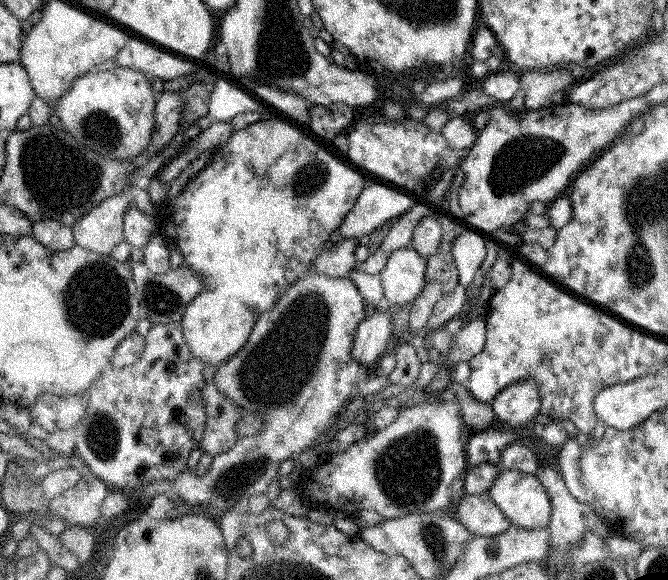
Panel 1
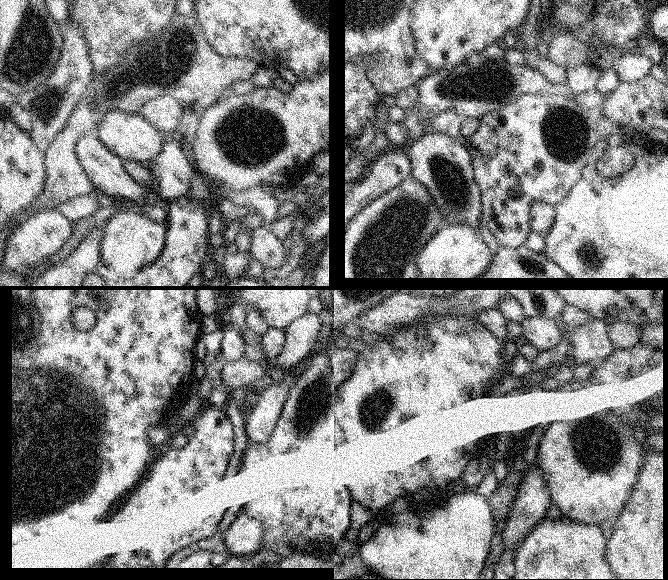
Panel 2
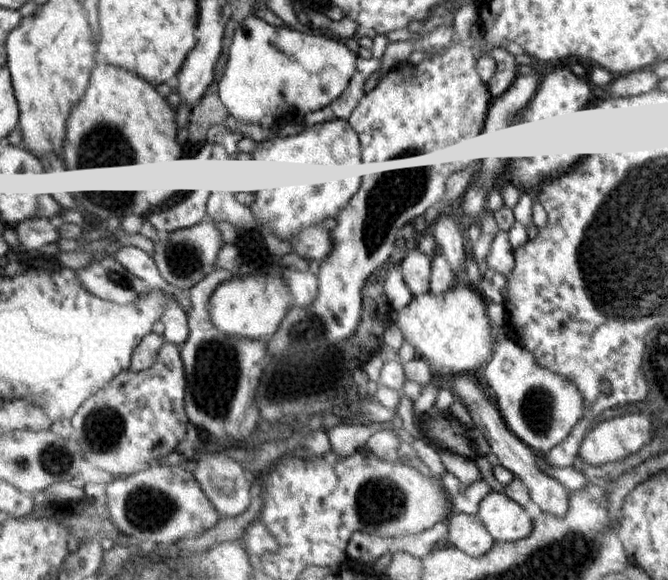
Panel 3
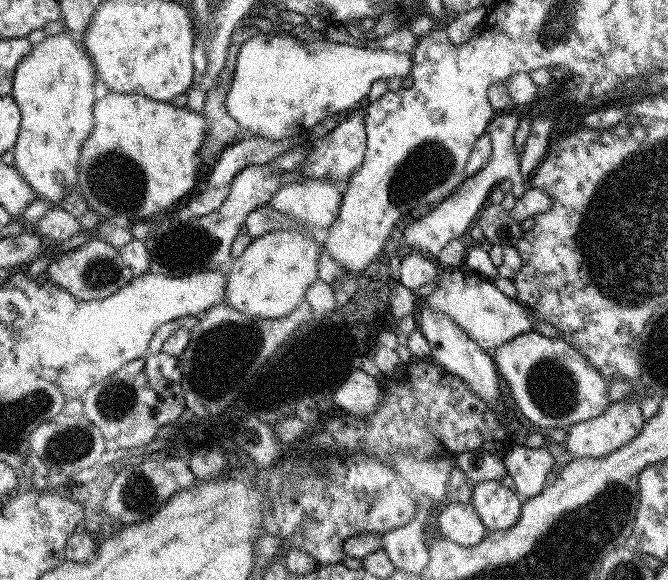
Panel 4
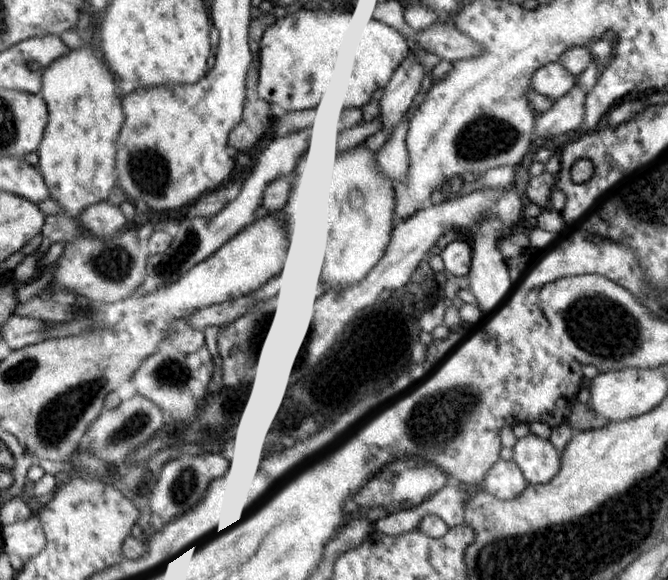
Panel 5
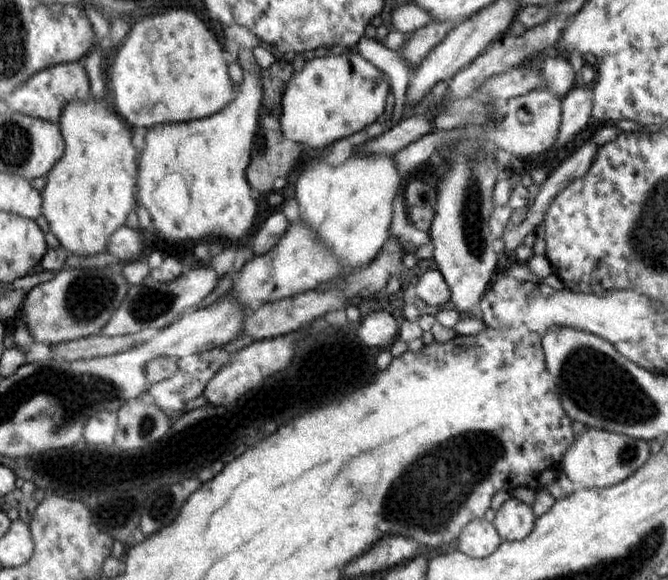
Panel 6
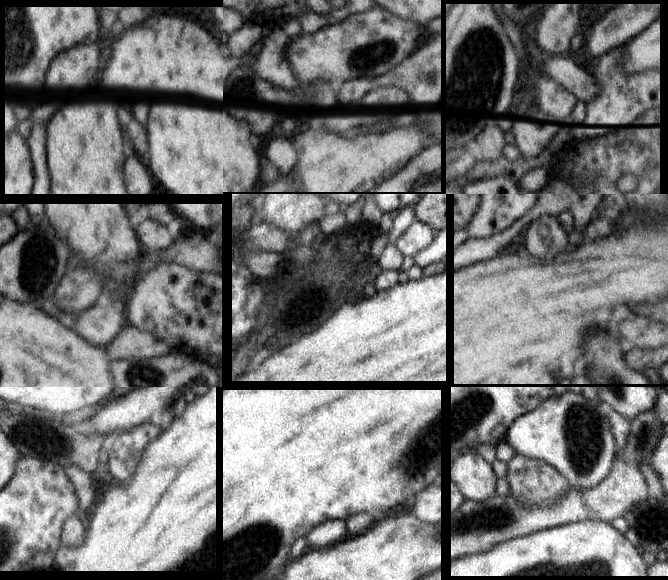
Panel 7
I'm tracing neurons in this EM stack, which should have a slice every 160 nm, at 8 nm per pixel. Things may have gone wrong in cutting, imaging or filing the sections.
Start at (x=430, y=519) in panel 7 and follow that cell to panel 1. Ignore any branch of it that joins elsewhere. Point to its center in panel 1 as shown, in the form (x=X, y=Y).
(x=479, y=514)

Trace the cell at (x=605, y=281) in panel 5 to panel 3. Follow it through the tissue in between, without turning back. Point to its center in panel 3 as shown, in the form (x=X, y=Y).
(x=540, y=408)

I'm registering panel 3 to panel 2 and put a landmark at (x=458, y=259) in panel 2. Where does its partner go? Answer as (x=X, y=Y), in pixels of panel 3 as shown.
(x=221, y=324)

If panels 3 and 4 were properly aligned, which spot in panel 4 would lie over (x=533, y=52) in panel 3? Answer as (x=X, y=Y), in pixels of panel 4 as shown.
(x=534, y=71)

